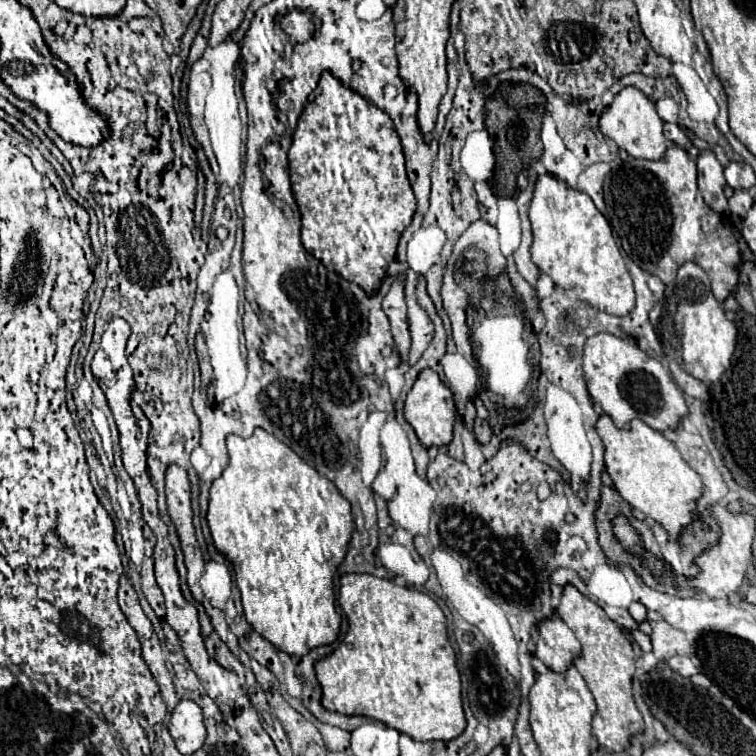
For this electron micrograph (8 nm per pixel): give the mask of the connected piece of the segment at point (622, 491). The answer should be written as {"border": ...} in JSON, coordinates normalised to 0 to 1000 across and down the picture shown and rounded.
{"border":[[[794,550],[788,569],[802,590],[802,622],[812,635],[815,651],[836,669],[849,675],[857,685],[876,693],[889,717],[897,717],[899,704],[913,696],[921,685],[921,664],[929,656],[929,632],[915,622],[892,585],[878,574],[860,569],[849,556],[836,556],[833,569],[812,563],[807,550]]]}

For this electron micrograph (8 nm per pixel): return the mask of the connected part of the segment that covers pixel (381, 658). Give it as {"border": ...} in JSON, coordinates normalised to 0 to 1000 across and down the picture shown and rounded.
{"border":[[[458,759],[450,765],[450,804],[458,810],[463,833],[452,852],[418,878],[418,894],[426,907],[426,934],[458,947],[487,947],[540,971],[548,979],[601,979],[616,963],[611,937],[611,902],[603,881],[603,865],[593,849],[590,815],[566,786],[534,778],[492,759]]]}

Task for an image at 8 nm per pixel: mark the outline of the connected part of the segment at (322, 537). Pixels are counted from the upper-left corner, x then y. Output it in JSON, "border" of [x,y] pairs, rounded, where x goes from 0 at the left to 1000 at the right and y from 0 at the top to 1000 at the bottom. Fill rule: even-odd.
{"border":[[[341,566],[331,579],[307,574],[299,587],[304,614],[278,648],[272,685],[288,730],[294,730],[310,749],[328,825],[365,860],[384,868],[402,868],[418,854],[439,852],[452,828],[452,815],[444,810],[440,767],[444,751],[458,735],[468,701],[463,664],[434,632],[426,632],[413,616],[399,611],[394,601],[347,566]]]}

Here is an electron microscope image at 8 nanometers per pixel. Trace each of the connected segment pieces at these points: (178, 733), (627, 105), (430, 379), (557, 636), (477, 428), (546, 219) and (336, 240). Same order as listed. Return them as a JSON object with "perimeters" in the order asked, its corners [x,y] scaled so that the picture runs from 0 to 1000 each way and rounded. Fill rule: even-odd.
{"perimeters":[[[[238,926],[238,931],[228,942],[222,966],[238,997],[254,997],[267,989],[272,979],[272,960],[267,952],[265,934],[254,926]]],[[[825,116],[812,135],[802,143],[802,148],[794,153],[794,175],[804,183],[810,183],[823,198],[828,198],[839,209],[854,209],[854,212],[873,212],[884,196],[884,188],[876,177],[876,159],[868,151],[865,135],[849,124],[844,116]]],[[[558,489],[553,503],[548,505],[545,516],[537,524],[534,532],[534,553],[537,558],[548,566],[553,582],[558,590],[590,590],[598,585],[598,566],[601,566],[601,550],[603,550],[603,537],[598,519],[582,505],[579,495],[574,489]]],[[[738,815],[714,823],[712,841],[714,847],[709,852],[709,868],[730,889],[749,889],[759,878],[759,873],[770,865],[765,844]]],[[[630,553],[630,558],[627,558],[627,577],[630,577],[630,582],[632,582],[635,587],[648,585],[648,579],[651,579],[651,566],[646,563],[643,556]]],[[[714,233],[701,270],[701,294],[706,304],[704,344],[714,354],[714,360],[725,362],[733,370],[735,378],[746,384],[757,384],[770,399],[796,413],[804,413],[810,418],[831,418],[839,410],[841,394],[839,394],[836,368],[825,352],[825,344],[810,312],[810,302],[775,257],[746,246],[735,233]]],[[[426,95],[418,119],[394,159],[389,185],[381,201],[384,238],[399,283],[399,323],[423,344],[423,331],[437,333],[442,360],[474,376],[487,392],[497,389],[513,349],[524,341],[524,325],[534,302],[550,280],[550,262],[534,220],[534,201],[516,153],[455,114],[439,95]]]]}

